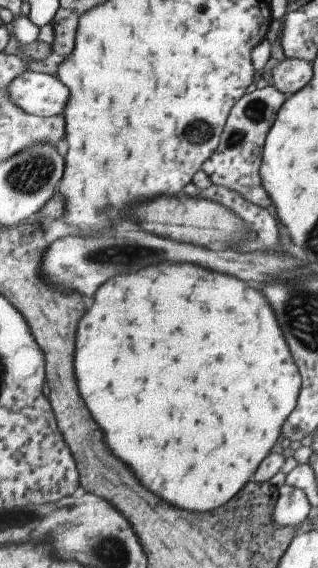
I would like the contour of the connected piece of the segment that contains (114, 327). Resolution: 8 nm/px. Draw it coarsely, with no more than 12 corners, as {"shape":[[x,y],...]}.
{"shape":[[106,280],[79,395],[168,504],[252,480],[301,385],[259,290]]}

